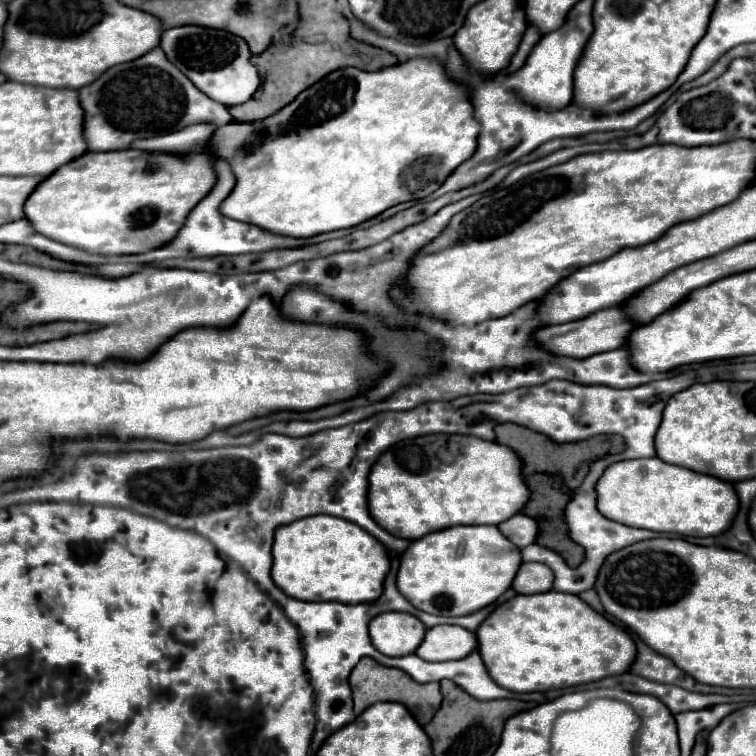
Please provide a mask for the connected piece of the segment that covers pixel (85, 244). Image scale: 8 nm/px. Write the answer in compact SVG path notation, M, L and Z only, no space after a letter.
M209 141L203 143L201 151L187 155L173 153L149 153L137 149L105 151L105 153L85 153L65 167L59 167L43 185L39 193L27 203L27 219L33 223L35 231L85 249L95 255L115 255L115 253L147 253L169 243L177 231L183 227L189 211L213 189L217 181L215 157L207 149Z

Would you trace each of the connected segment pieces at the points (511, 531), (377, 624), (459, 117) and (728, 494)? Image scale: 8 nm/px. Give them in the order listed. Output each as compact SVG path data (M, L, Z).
M517 513L517 515L509 517L507 521L499 523L497 529L519 549L535 543L535 537L537 537L537 531L539 531L537 523L531 517L521 515L521 513Z
M387 611L379 613L369 623L369 635L373 647L387 657L409 655L423 641L425 625L409 613Z
M415 57L415 59L409 59L407 63L397 63L397 65L379 69L379 71L363 71L357 67L337 69L337 71L329 73L327 77L323 77L319 83L305 89L293 103L289 103L287 107L283 107L275 115L261 119L261 121L253 121L253 123L233 121L233 123L227 123L215 131L215 135L211 139L211 151L217 155L217 159L231 163L233 173L237 177L237 185L235 185L233 193L223 201L221 213L225 217L253 223L253 225L259 225L267 231L283 233L283 235L291 235L291 237L313 237L313 235L319 235L325 231L353 227L353 225L357 225L369 217L379 215L381 211L385 211L397 203L417 201L417 199L425 199L427 195L431 195L435 189L439 189L439 185L443 185L443 181L463 161L473 157L473 153L477 149L477 137L479 137L479 123L473 115L469 89L463 83L455 83L447 75L445 65L439 63L437 59L429 61L425 57Z
M657 457L613 463L599 477L597 509L607 519L659 533L707 537L723 533L737 511L737 495L731 483L699 475L685 467L669 465Z

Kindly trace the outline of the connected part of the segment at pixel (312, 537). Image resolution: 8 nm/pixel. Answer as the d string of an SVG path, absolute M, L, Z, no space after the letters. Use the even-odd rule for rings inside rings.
M313 515L275 529L271 577L275 585L293 599L371 603L383 593L387 573L387 549L365 529L359 529L359 525L347 519Z

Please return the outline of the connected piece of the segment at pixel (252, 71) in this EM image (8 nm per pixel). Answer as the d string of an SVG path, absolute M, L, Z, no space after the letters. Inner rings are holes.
M199 25L173 27L163 33L161 49L165 51L167 59L195 83L197 89L201 89L211 99L215 99L227 107L247 103L261 85L259 71L251 63L249 45L239 35L199 27ZM217 33L219 33L219 45L217 45Z

